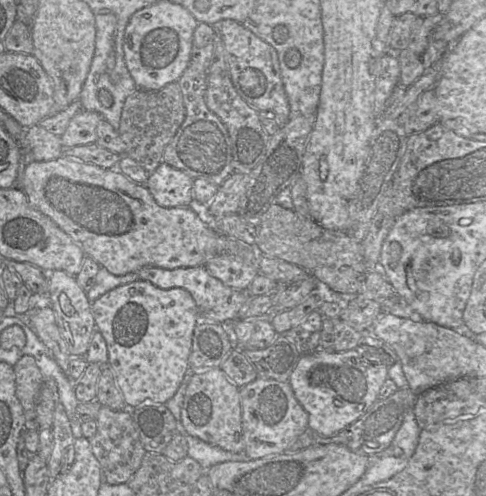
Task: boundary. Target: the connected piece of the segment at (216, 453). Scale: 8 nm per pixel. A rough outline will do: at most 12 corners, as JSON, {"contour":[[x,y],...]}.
{"contour":[[187,437],[187,456],[205,470],[223,462],[250,460],[196,437]]}

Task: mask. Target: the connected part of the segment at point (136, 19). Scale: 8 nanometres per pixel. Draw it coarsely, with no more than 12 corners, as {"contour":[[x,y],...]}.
{"contour":[[159,1],[130,18],[126,67],[139,90],[177,81],[198,21]]}

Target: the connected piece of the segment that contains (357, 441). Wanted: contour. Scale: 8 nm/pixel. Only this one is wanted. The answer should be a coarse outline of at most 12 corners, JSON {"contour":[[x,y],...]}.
{"contour":[[401,388],[378,399],[334,435],[311,430],[283,453],[322,444],[359,455],[390,447],[418,394]]}

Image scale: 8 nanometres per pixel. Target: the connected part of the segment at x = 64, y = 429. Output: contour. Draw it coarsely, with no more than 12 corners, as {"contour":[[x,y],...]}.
{"contour":[[59,404],[50,429],[28,430],[25,448],[45,459],[51,477],[75,439]]}

